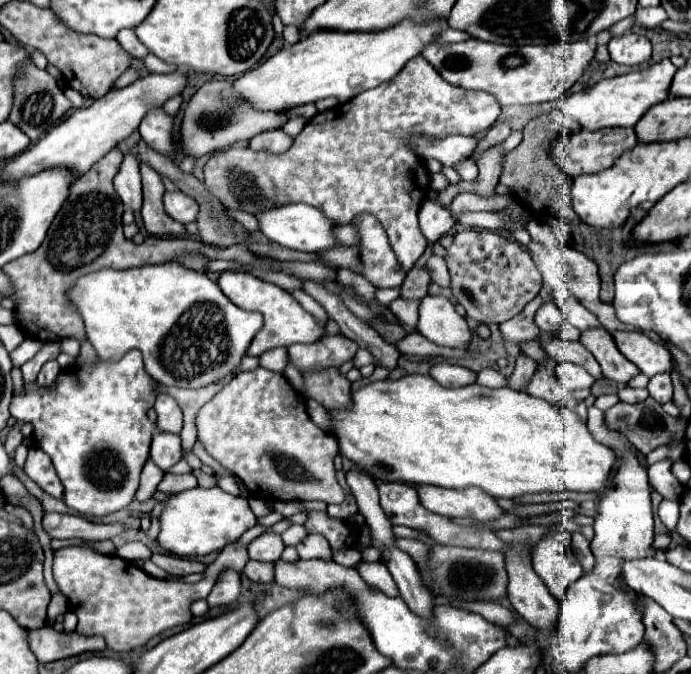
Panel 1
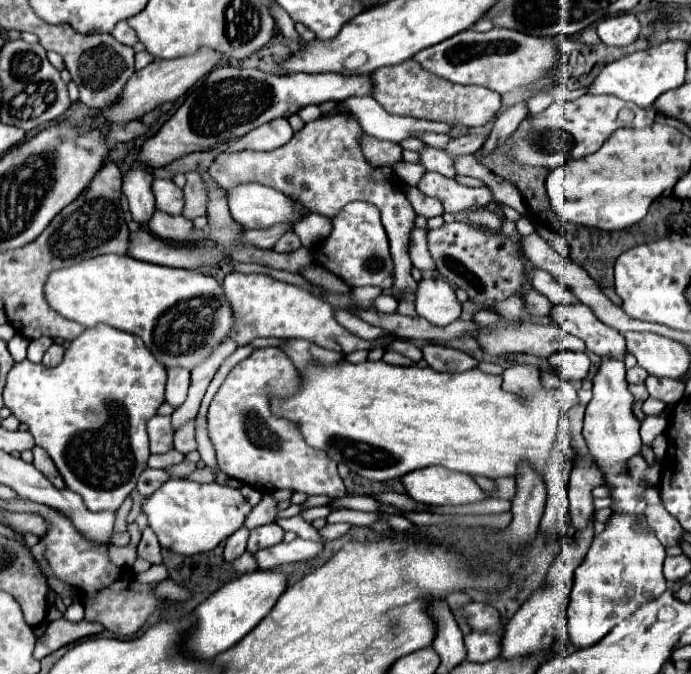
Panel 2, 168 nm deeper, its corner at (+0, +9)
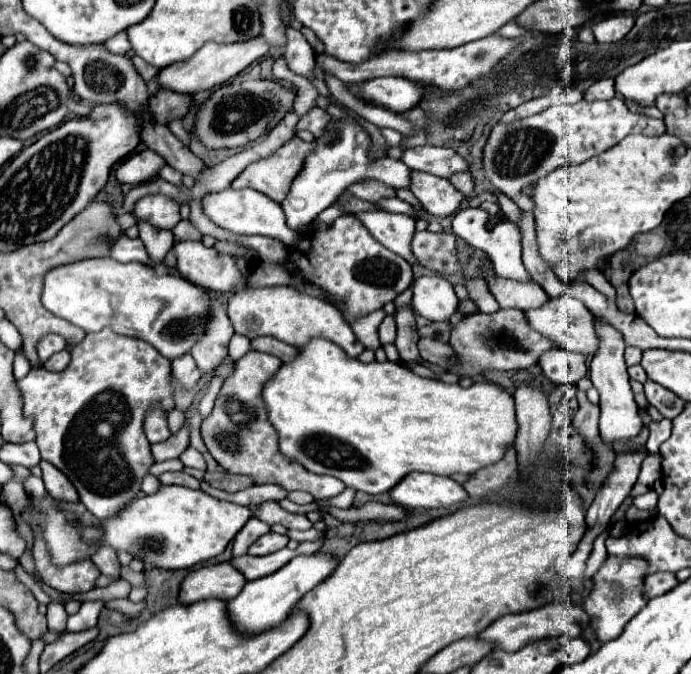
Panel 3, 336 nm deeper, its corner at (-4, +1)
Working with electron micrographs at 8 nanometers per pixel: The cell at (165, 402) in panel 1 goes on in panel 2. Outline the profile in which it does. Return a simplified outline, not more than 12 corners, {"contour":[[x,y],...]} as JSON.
{"contour":[[169,369],[165,401],[173,409],[187,399],[189,371]]}

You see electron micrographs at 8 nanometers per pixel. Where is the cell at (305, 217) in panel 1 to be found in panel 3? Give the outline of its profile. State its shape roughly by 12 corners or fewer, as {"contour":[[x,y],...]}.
{"contour":[[255,189],[201,199],[221,229],[285,243],[279,203]]}

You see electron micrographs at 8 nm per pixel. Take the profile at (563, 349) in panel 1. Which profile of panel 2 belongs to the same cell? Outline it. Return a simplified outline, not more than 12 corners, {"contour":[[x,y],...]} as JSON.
{"contour":[[497,313],[473,319],[485,353],[551,357],[561,349],[585,351],[559,325],[505,325]]}

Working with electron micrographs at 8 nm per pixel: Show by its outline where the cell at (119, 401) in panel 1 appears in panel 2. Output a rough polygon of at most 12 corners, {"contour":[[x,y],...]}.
{"contour":[[99,325],[3,399],[87,509],[147,469],[165,367]]}

